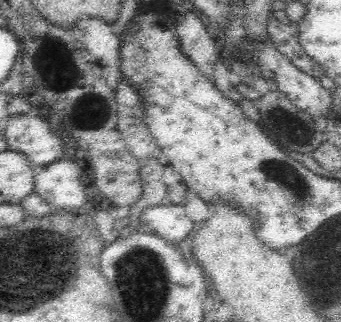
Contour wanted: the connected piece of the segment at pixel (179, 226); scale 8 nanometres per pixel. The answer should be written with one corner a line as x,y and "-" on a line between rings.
162,203
144,209
139,217
141,229
146,229
168,241
182,241
193,227
181,204

